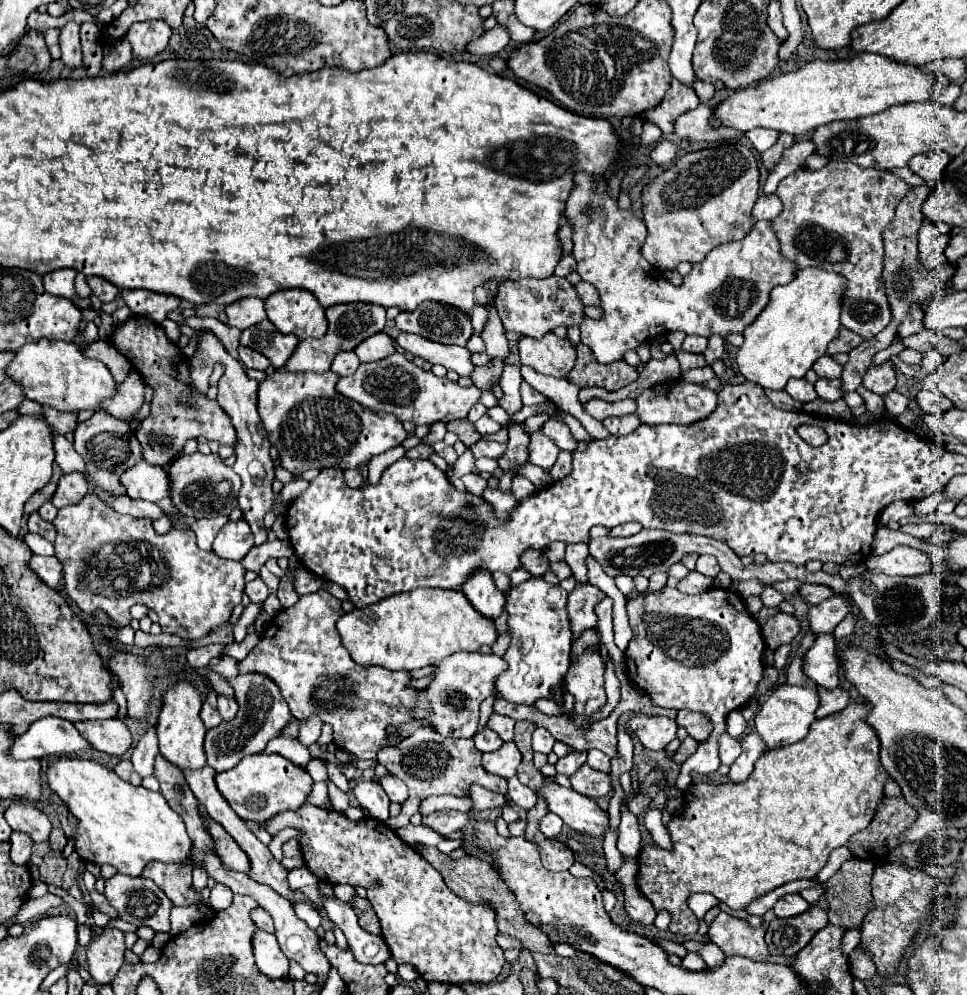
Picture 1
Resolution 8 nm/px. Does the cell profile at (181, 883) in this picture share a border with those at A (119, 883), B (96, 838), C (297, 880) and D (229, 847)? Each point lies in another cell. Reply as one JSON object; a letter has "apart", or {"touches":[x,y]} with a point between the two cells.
{"A":{"touches":[159,888]},"B":{"touches":[165,862]},"C":"apart","D":"apart"}

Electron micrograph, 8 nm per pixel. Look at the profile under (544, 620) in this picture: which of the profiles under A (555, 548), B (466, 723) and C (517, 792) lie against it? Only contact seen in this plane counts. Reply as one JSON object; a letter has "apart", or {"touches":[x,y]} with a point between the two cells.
{"A":"apart","B":{"touches":[502,672]},"C":"apart"}

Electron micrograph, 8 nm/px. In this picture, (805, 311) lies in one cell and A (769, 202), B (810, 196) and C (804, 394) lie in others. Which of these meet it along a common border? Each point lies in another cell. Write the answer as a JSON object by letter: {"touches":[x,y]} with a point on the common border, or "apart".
{"A":"apart","B":{"touches":[834,271]},"C":{"touches":[792,378]}}

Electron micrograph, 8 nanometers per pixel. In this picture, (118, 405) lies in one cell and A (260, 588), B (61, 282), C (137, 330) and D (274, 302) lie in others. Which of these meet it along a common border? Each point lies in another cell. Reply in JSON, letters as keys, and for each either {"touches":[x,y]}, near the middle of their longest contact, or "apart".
{"A":"apart","B":"apart","C":{"touches":[140,375]},"D":"apart"}

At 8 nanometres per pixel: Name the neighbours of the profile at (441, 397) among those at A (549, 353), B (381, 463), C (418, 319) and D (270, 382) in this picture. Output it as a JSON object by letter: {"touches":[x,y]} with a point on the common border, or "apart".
{"A":"apart","B":"apart","C":"apart","D":{"touches":[363,405]}}

